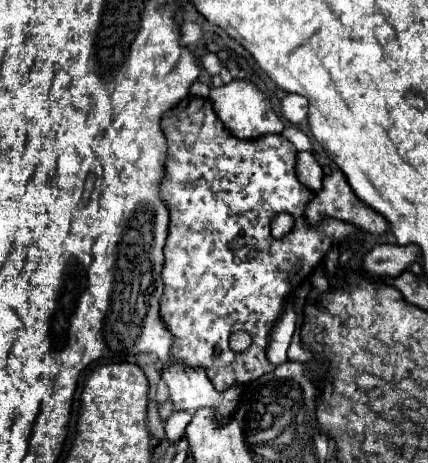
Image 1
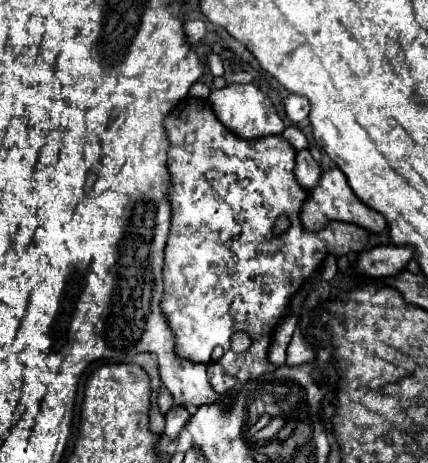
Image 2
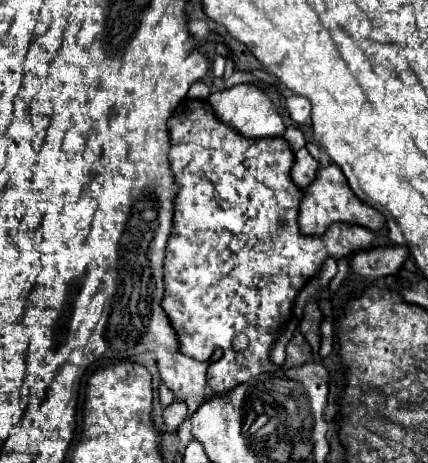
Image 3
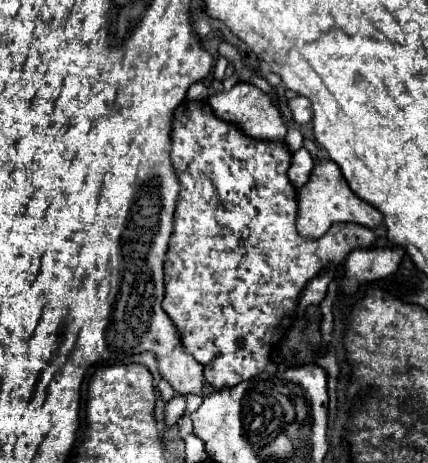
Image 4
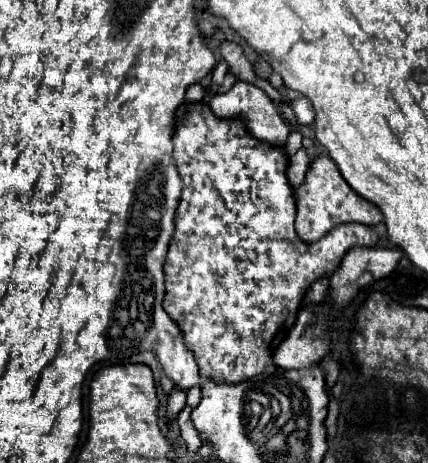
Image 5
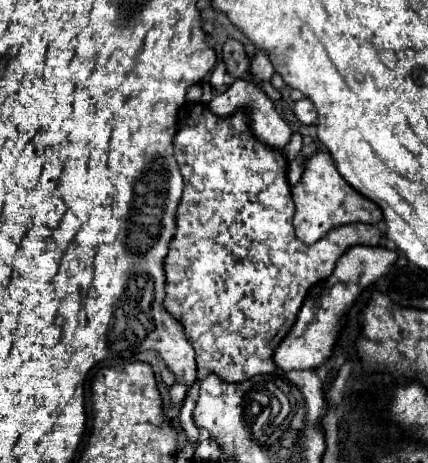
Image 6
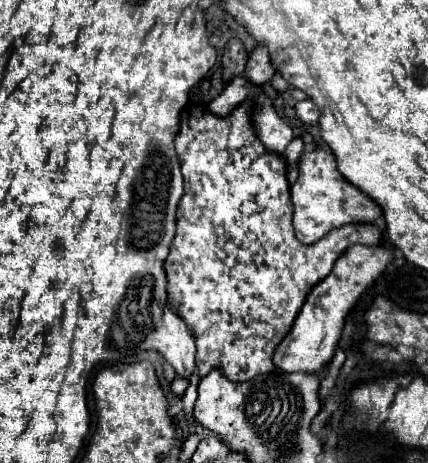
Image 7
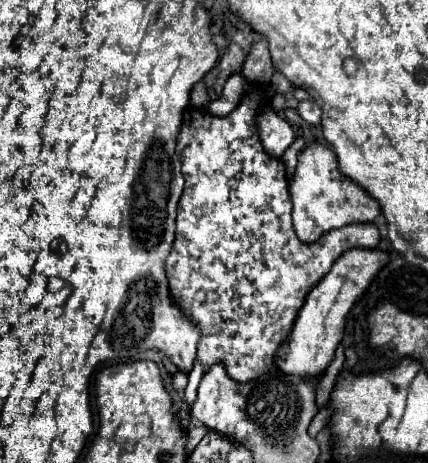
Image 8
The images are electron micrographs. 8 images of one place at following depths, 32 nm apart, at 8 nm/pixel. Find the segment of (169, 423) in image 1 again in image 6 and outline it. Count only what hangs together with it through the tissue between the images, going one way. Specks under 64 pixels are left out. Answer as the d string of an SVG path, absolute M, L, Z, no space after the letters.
M174 384L174 386L170 388L170 402L172 402L174 408L180 408L180 406L184 404L186 392L188 392L188 388L182 386L182 384Z

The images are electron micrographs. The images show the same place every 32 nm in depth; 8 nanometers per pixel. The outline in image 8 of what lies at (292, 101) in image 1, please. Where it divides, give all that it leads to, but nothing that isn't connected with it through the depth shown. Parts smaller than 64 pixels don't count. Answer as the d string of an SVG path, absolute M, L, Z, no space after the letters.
M304 100L304 102L300 102L296 110L298 110L298 114L300 114L300 118L302 118L304 122L308 122L308 124L320 124L322 110L320 110L320 106L318 106L314 100Z

